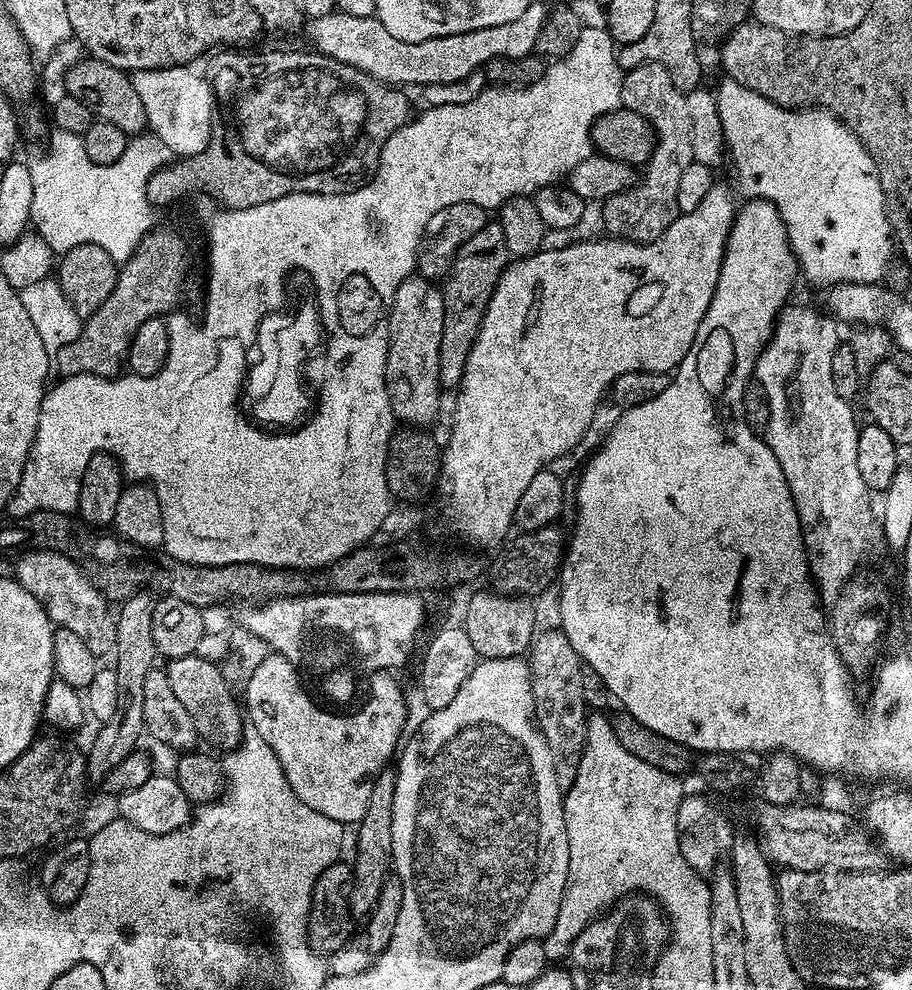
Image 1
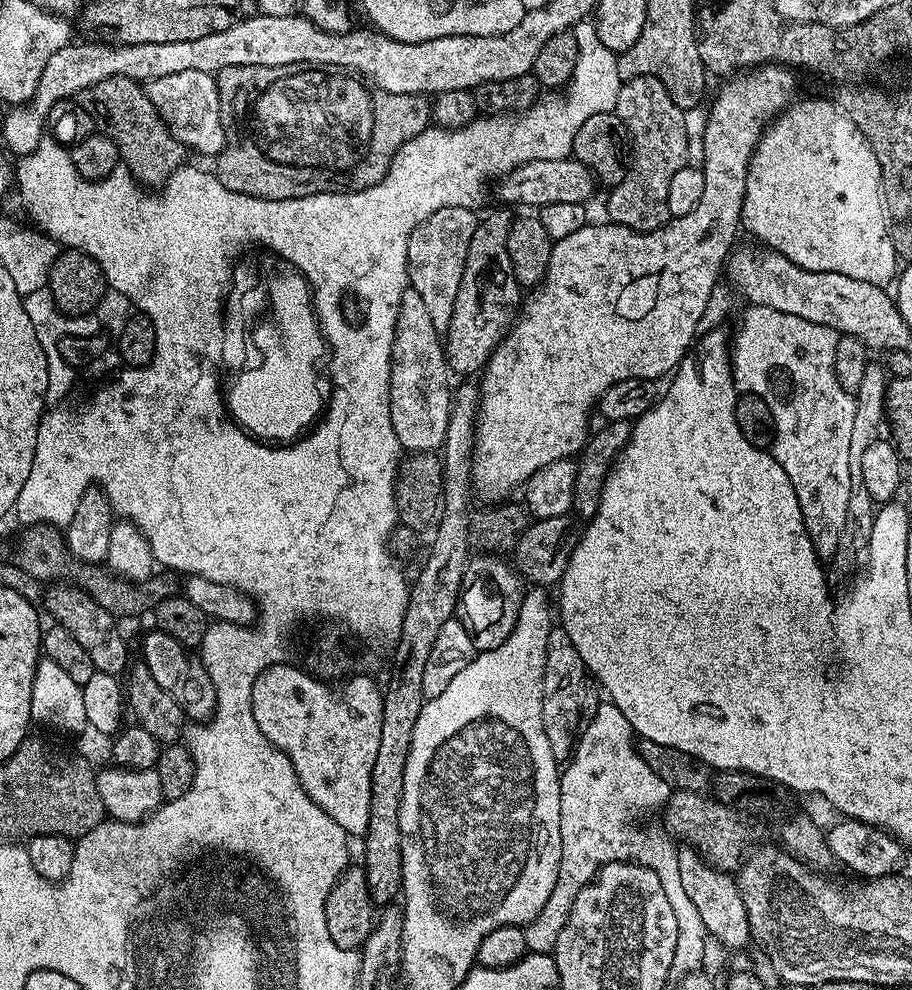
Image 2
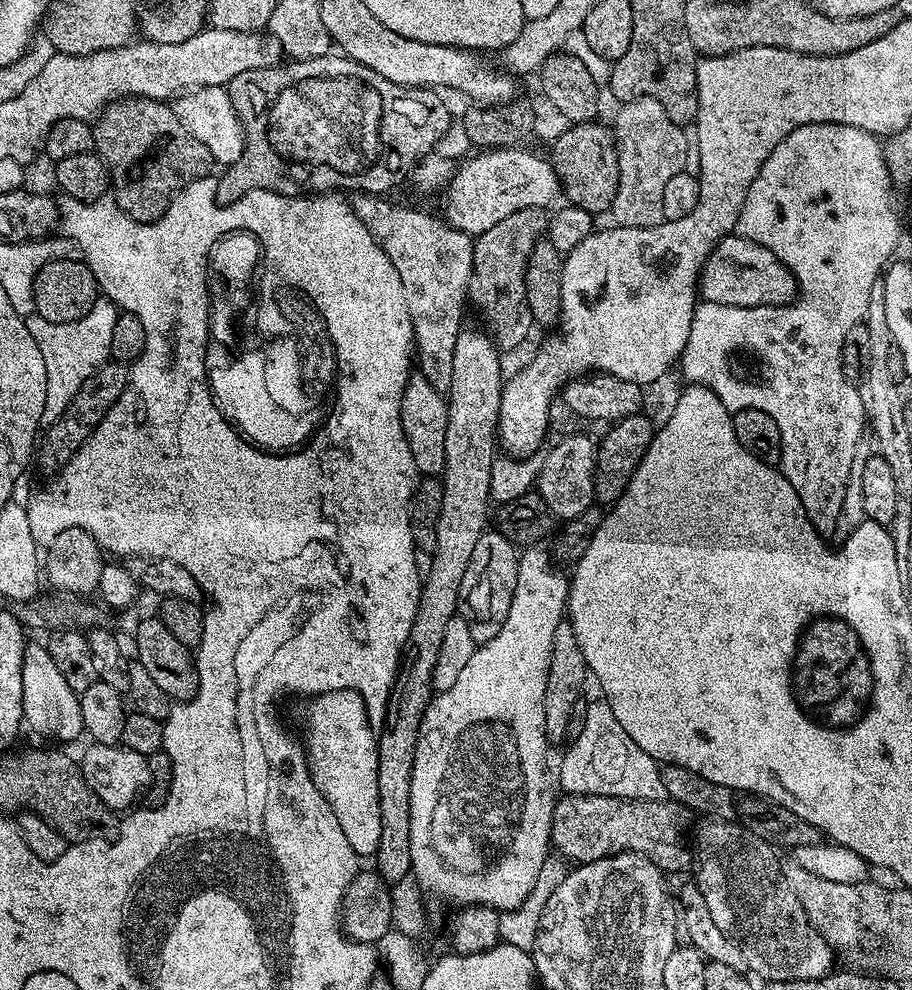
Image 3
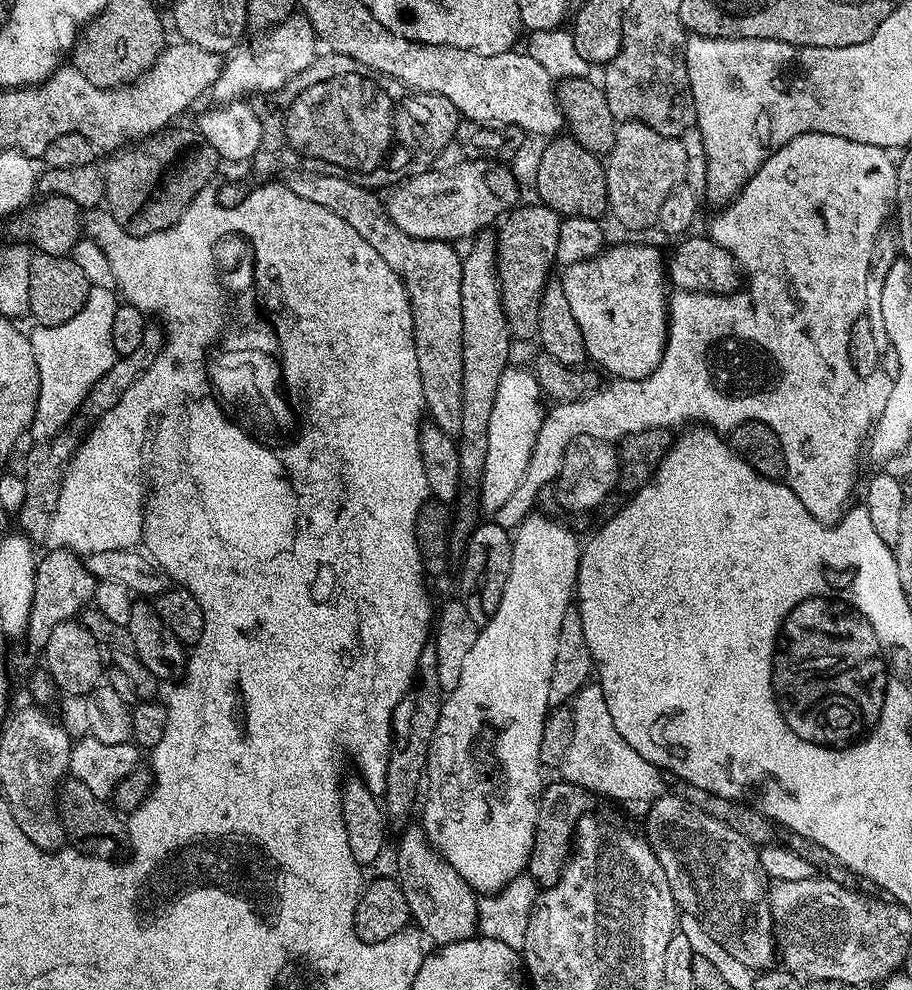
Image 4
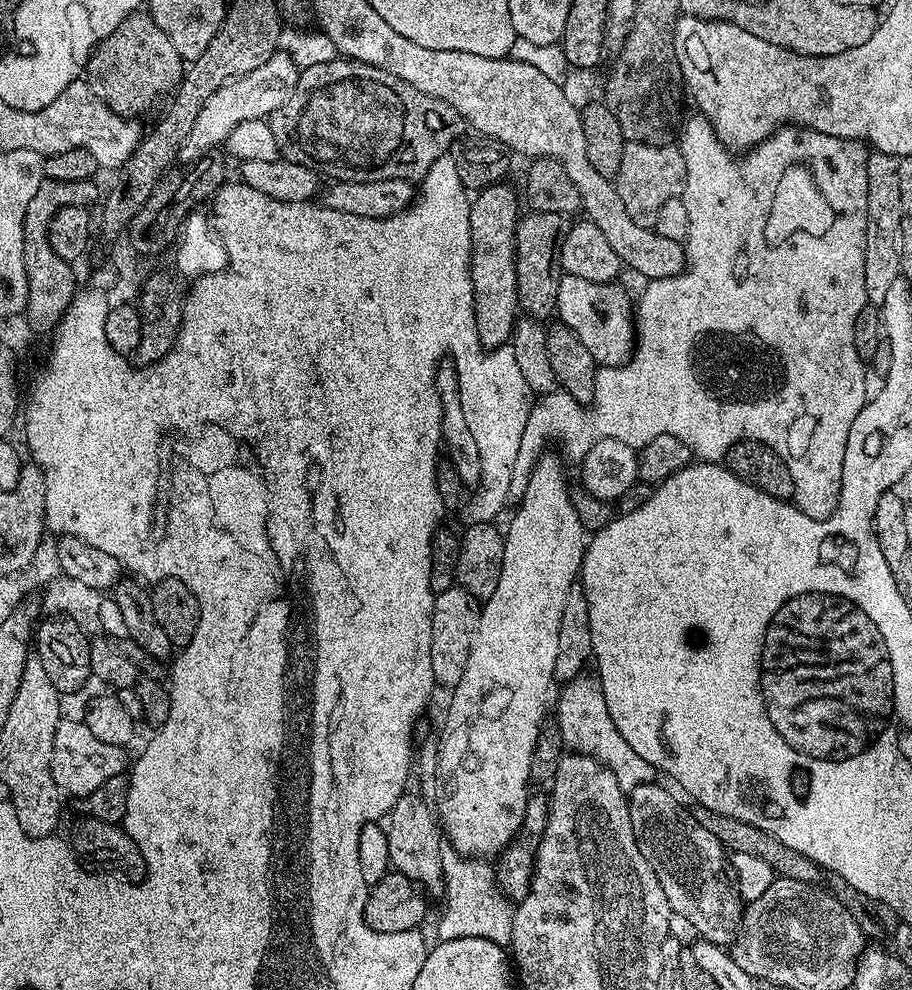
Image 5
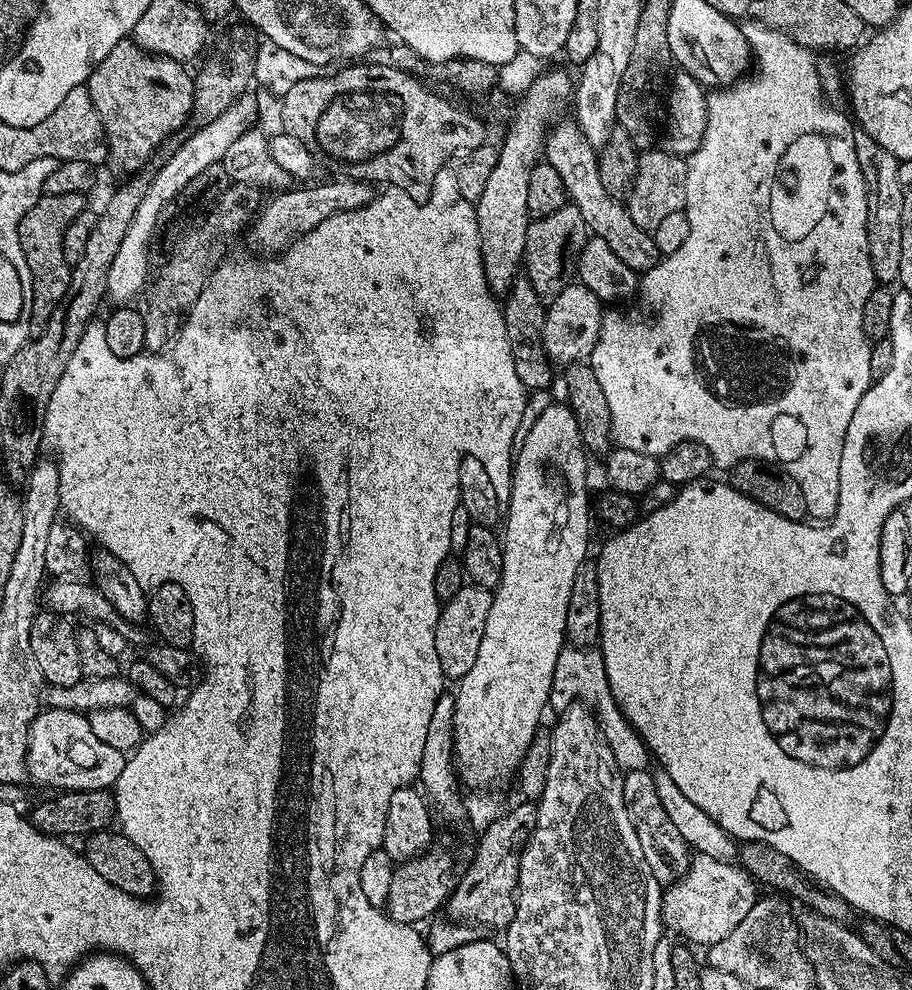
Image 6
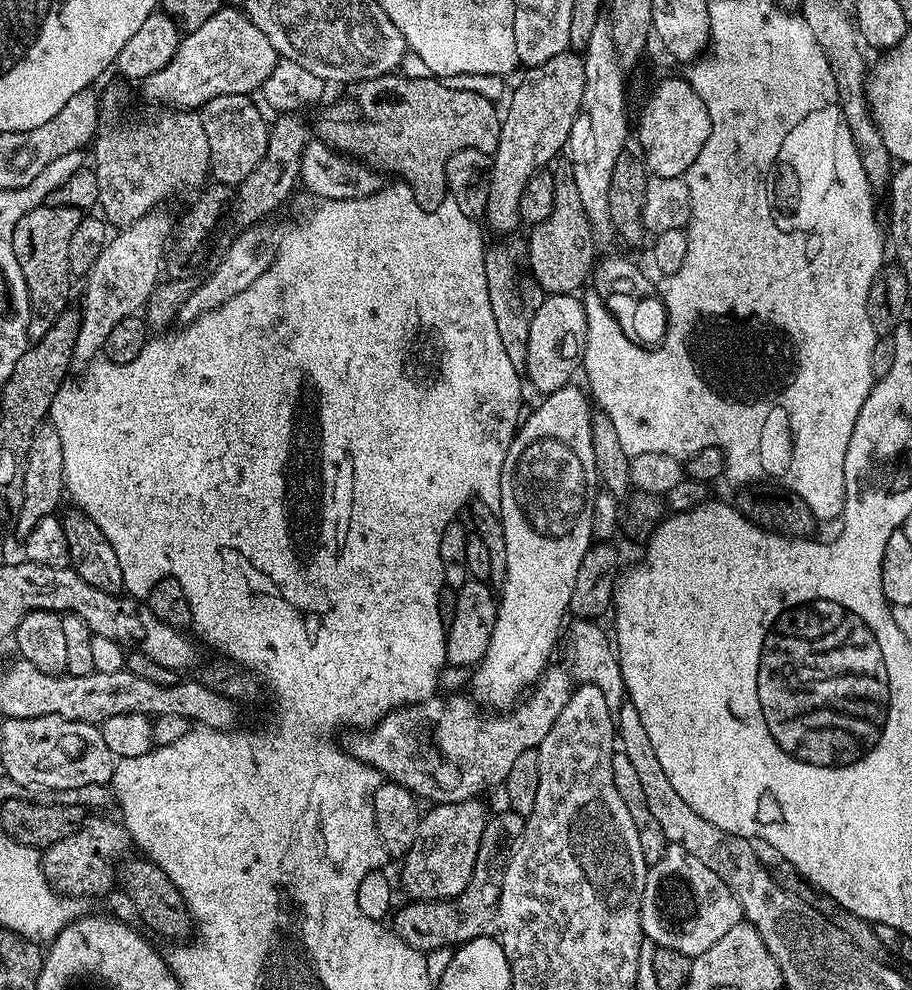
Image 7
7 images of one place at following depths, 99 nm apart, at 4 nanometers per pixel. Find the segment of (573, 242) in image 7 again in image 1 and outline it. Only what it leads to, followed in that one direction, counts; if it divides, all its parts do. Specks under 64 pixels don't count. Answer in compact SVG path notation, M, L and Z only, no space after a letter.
M489 222L456 251L456 259L448 265L442 284L445 306L445 324L442 326L440 348L440 382L445 389L455 389L466 370L466 358L474 346L474 338L480 329L482 318L488 309L490 298L498 278L508 267L510 257L506 246L506 234L498 222Z

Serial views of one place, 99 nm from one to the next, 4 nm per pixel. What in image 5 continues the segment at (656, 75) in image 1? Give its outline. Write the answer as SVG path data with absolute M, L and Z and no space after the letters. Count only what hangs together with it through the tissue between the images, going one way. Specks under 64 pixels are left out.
M625 143L622 166L618 166L614 183L622 198L622 206L626 206L626 214L630 214L630 218L634 218L638 226L655 229L659 208L666 202L670 202L670 198L683 197L685 182L686 162L682 158L679 147L663 148Z

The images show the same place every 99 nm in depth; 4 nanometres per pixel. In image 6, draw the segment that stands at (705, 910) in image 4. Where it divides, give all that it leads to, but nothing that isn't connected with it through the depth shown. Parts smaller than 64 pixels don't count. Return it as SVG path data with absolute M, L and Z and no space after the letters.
M630 770L623 773L624 778L624 801L628 807L630 818L634 822L634 830L638 830L638 843L642 846L642 858L654 870L654 878L660 880L661 885L667 886L674 880L680 879L690 863L690 847L678 832L674 822L670 822L670 814L662 808L662 802L658 802L658 790L654 790L654 778L648 770Z

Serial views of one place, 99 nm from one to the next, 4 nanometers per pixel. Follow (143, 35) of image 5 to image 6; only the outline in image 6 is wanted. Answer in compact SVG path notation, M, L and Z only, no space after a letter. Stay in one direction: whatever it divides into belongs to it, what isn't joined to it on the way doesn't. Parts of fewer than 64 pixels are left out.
M131 39L120 40L102 62L88 75L87 90L94 102L94 110L104 127L104 140L108 145L107 167L121 172L124 178L143 173L144 163L160 148L167 136L172 136L185 123L189 123L192 114L192 90L194 76L187 72L185 65L168 56L153 56L143 52Z

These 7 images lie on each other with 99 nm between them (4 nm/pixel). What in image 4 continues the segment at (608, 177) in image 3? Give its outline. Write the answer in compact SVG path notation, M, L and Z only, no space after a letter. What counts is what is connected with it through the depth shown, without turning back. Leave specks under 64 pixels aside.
M564 134L549 139L542 150L534 191L540 195L537 196L539 203L553 208L562 218L573 216L599 221L603 212L609 211L608 174L601 157Z

